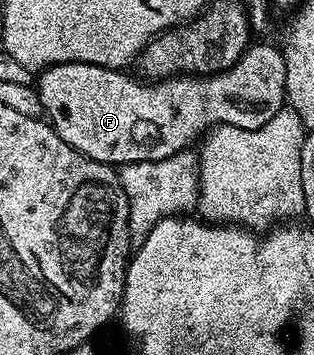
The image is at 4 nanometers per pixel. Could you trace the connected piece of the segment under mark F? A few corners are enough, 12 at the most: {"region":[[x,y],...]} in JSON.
{"region":[[278,46],[152,81],[72,61],[37,97],[104,165],[158,161],[287,105]]}

